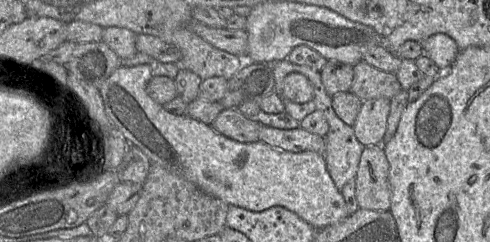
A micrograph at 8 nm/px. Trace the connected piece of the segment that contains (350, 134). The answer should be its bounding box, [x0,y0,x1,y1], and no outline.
[298,65,365,191]

